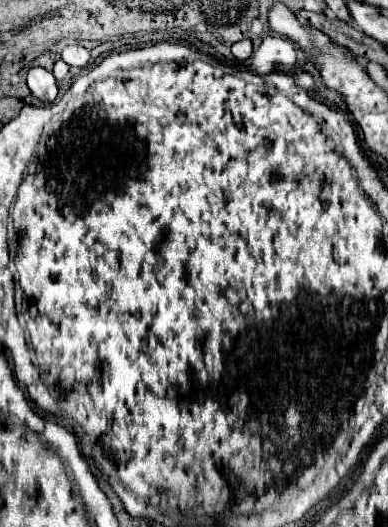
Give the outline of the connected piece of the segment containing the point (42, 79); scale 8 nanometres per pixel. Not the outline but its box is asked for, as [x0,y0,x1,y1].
[28,67,58,103]

